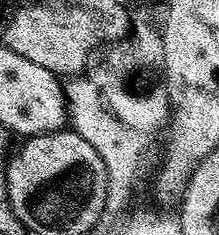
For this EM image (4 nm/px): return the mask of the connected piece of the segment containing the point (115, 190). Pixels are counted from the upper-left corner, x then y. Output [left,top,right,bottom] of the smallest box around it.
[64,22,170,216]

